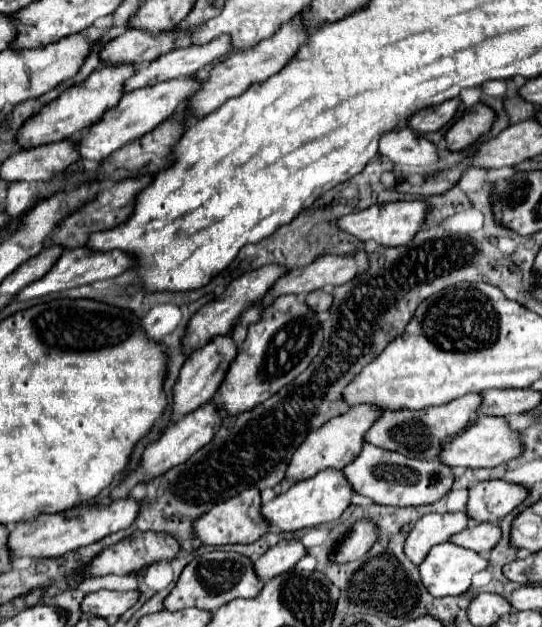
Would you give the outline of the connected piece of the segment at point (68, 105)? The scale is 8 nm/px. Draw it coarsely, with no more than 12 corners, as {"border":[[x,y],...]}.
{"border":[[133,64],[103,66],[17,134],[23,148],[97,124],[123,98]]}

